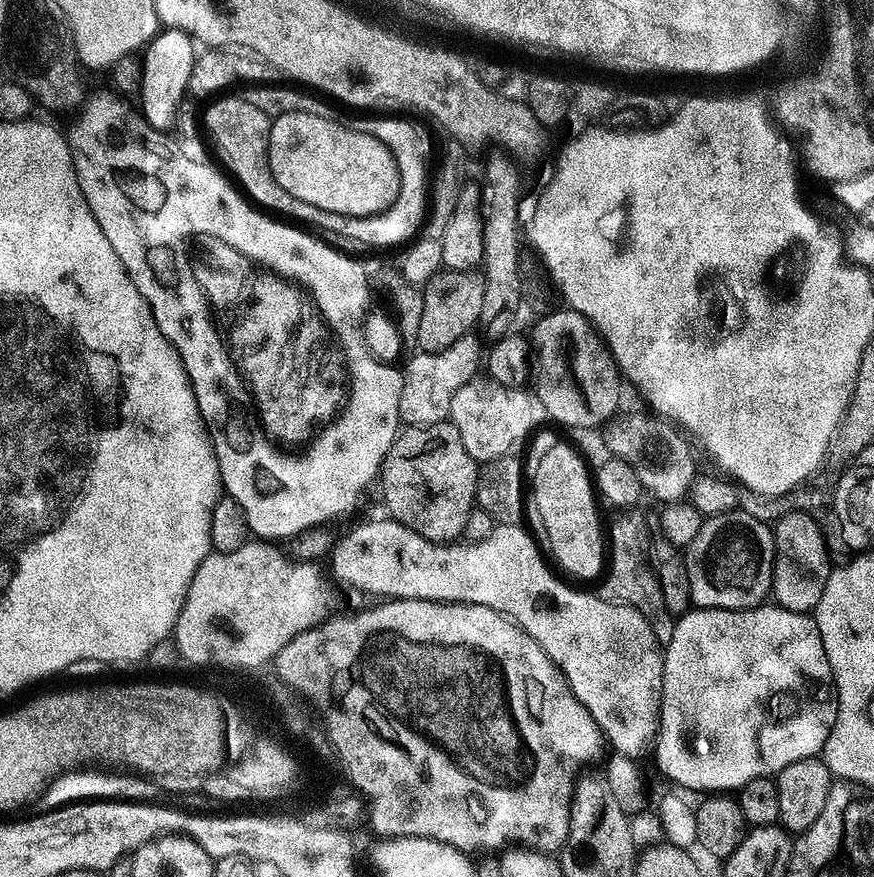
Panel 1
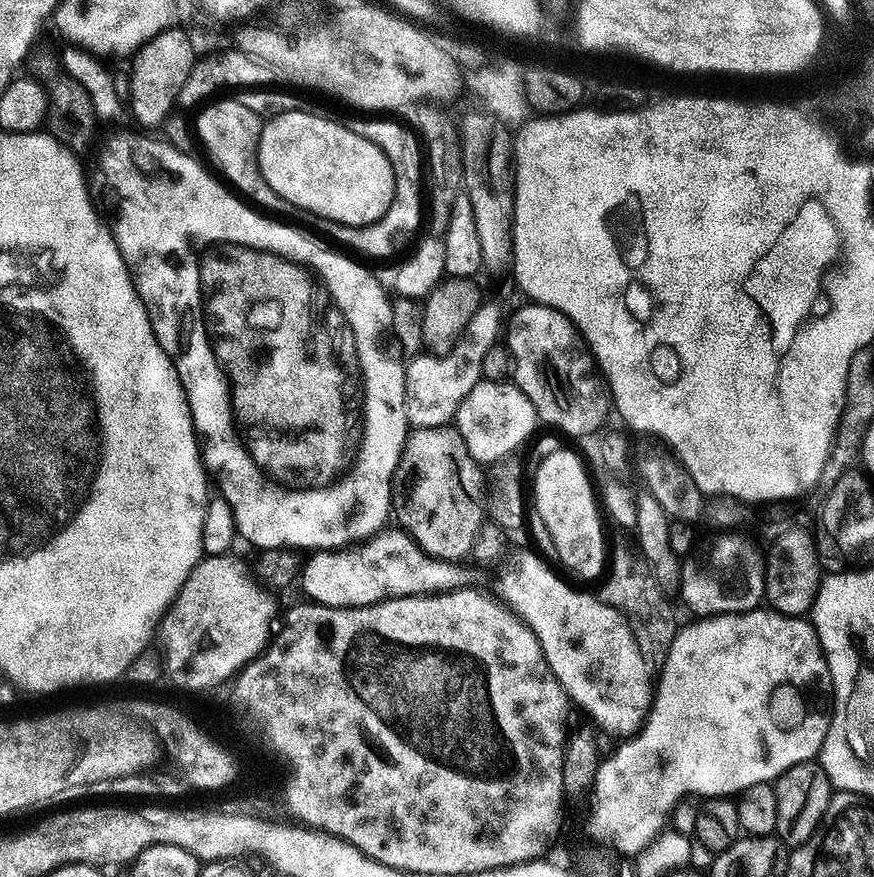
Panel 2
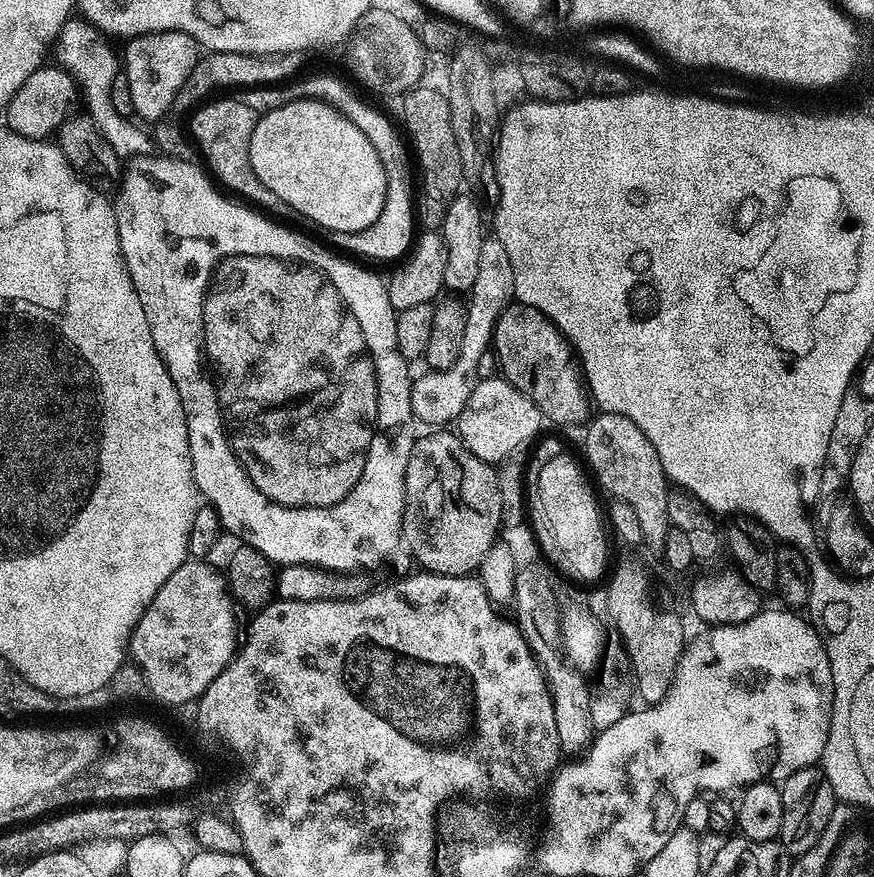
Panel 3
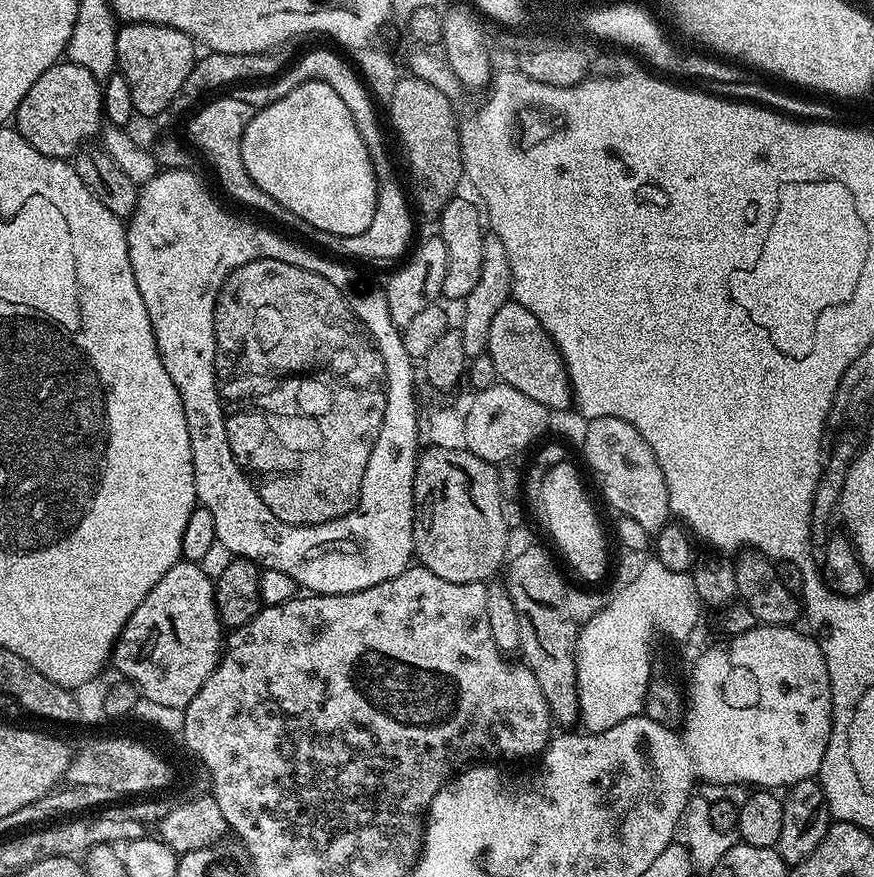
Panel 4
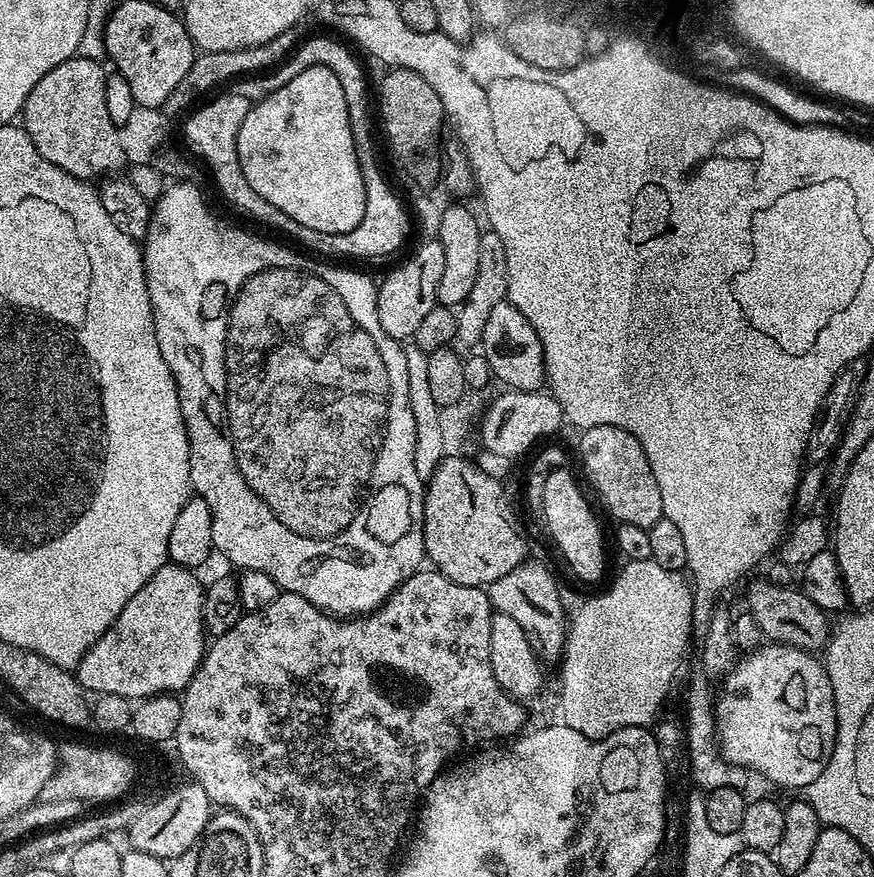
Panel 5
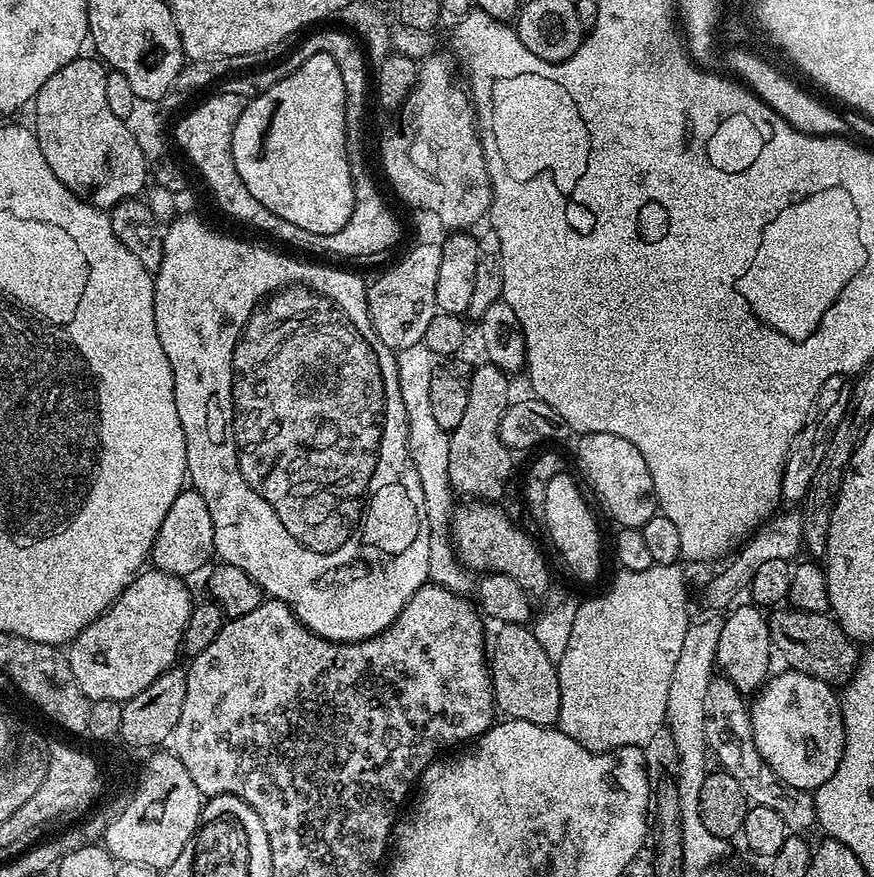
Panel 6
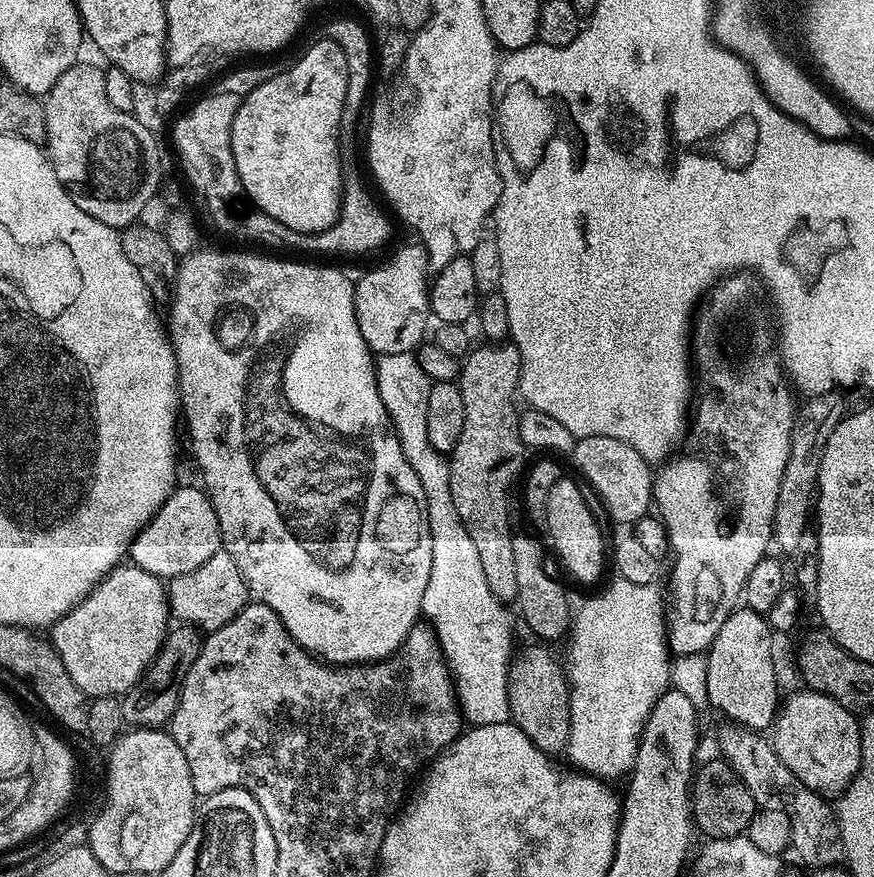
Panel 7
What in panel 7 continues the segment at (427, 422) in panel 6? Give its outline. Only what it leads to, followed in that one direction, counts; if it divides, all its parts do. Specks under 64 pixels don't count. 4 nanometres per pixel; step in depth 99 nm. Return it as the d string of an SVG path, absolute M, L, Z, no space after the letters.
M411 352L386 354L376 360L376 389L380 395L381 409L390 421L390 428L392 424L391 431L398 438L402 454L406 454L406 462L410 462L414 474L418 474L418 482L422 482L422 490L426 494L432 561L430 582L426 582L426 594L422 594L421 617L440 643L444 660L452 674L452 685L456 688L456 698L460 702L463 719L472 726L506 724L510 720L508 665L512 663L514 655L512 620L504 610L505 605L502 601L490 594L490 586L486 583L486 576L482 574L482 558L478 558L478 549L474 547L474 538L466 534L466 526L462 526L462 518L458 518L458 510L450 494L450 466L445 453L434 450L434 446L430 446L430 438L426 435L426 405L430 403L433 383Z

